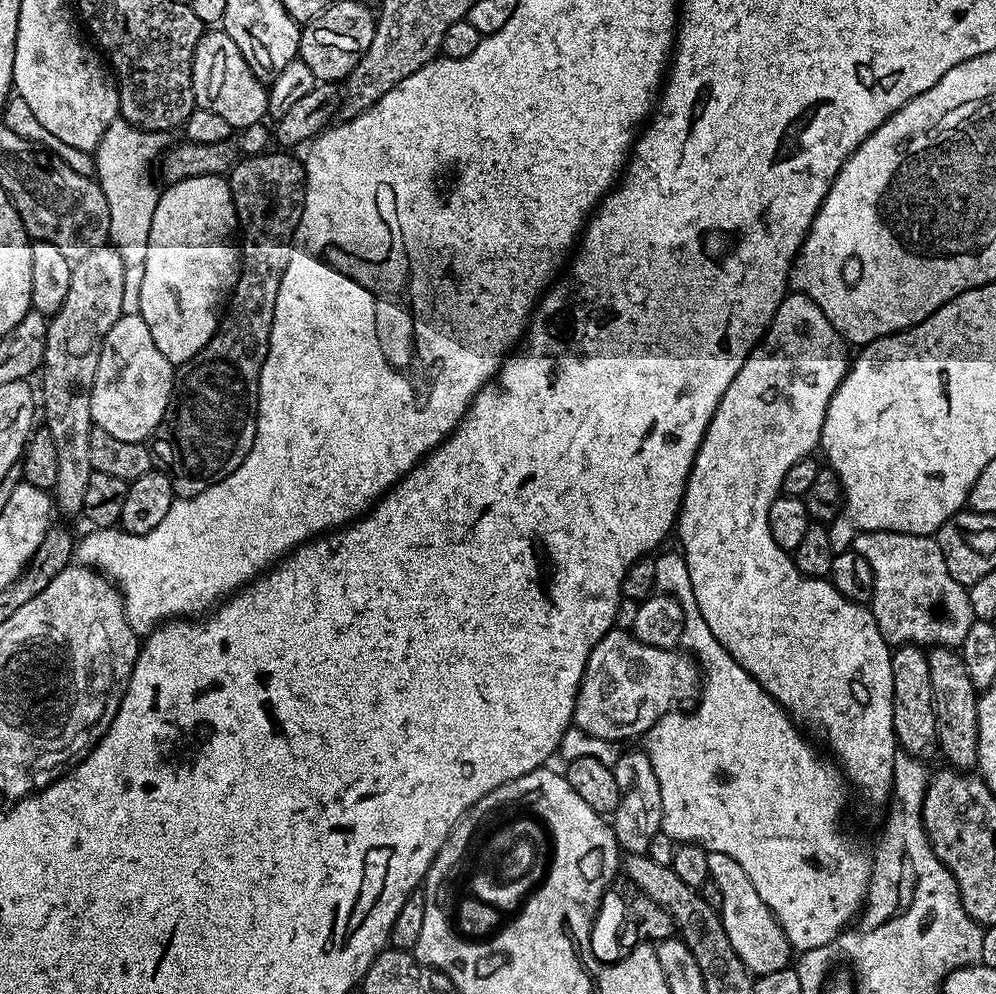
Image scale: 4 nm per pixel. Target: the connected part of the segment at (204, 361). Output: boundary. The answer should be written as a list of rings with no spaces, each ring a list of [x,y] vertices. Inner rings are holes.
[[[217,334],[195,358],[179,365],[172,401],[168,403],[158,435],[150,444],[155,463],[170,478],[175,497],[196,496],[222,482],[231,472],[238,470],[250,454],[256,441],[256,414],[260,407],[260,367],[267,353],[267,347],[255,348],[248,344],[243,348],[230,337]]]

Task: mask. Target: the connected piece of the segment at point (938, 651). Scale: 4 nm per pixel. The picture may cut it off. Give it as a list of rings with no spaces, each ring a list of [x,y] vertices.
[[[933,647],[928,652],[928,665],[930,666],[930,690],[934,694],[934,714],[938,726],[938,752],[945,756],[947,763],[957,770],[972,770],[977,767],[978,758],[978,691],[966,672],[963,658],[959,651],[951,648]]]

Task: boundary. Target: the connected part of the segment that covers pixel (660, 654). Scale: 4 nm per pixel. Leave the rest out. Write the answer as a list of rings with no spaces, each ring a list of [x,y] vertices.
[[[613,627],[594,646],[590,658],[586,662],[584,677],[576,695],[575,727],[581,728],[594,738],[602,738],[613,742],[628,740],[631,736],[643,737],[663,716],[673,711],[675,700],[688,700],[697,695],[698,685],[702,680],[702,672],[697,661],[687,651],[676,648],[655,648],[646,646],[636,639],[631,631]]]

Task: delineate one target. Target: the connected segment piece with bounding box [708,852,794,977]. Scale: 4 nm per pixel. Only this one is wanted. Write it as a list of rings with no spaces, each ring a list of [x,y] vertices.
[[[708,852],[708,875],[722,894],[719,911],[722,913],[726,938],[748,972],[757,977],[774,974],[774,970],[789,967],[794,949],[789,944],[778,918],[774,918],[770,906],[766,906],[766,902],[758,898],[758,890],[754,890],[746,870],[742,870],[742,866],[738,866],[738,862],[730,858],[730,854]]]

